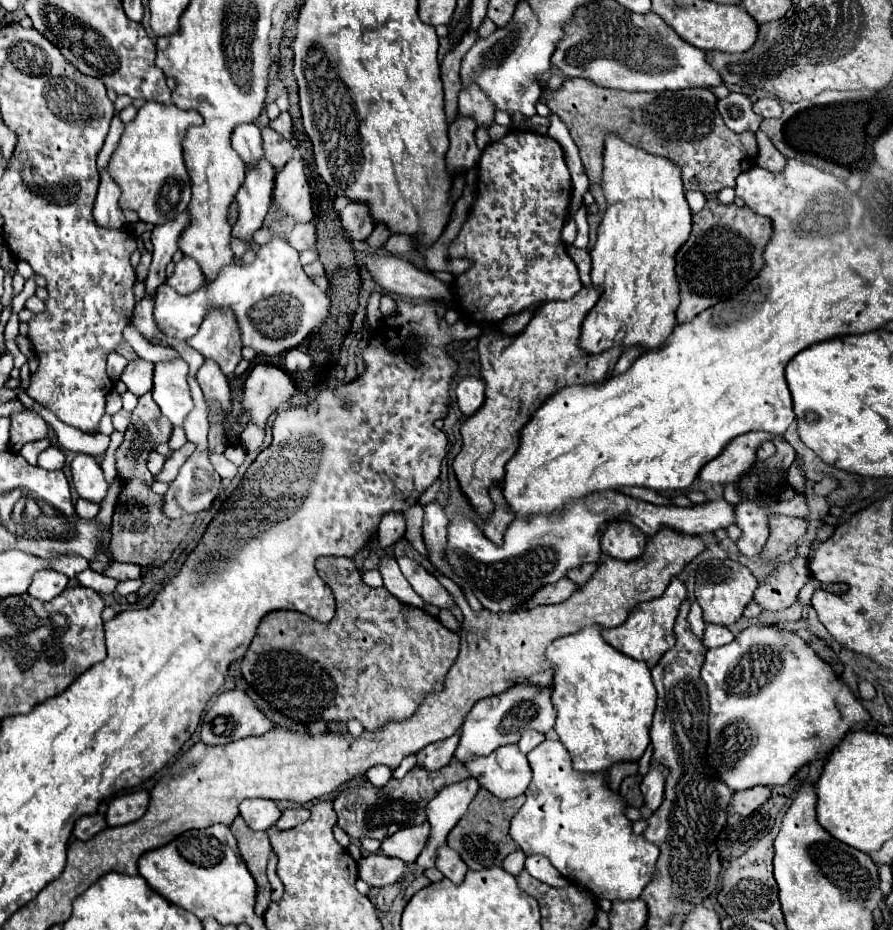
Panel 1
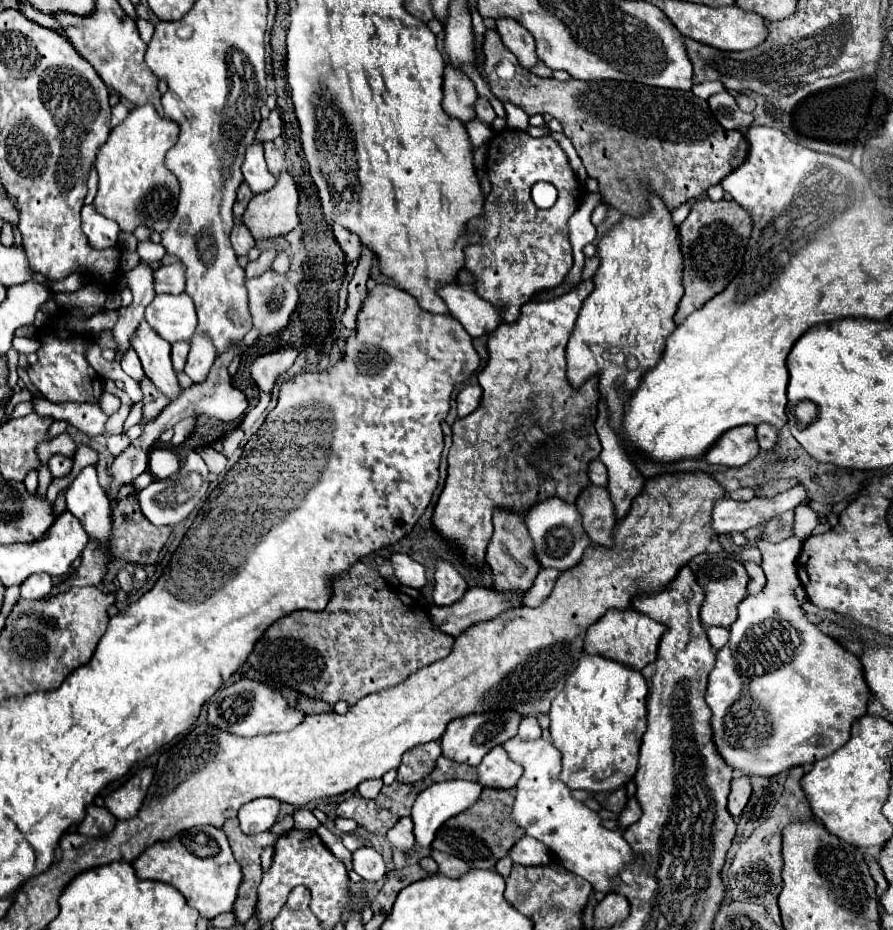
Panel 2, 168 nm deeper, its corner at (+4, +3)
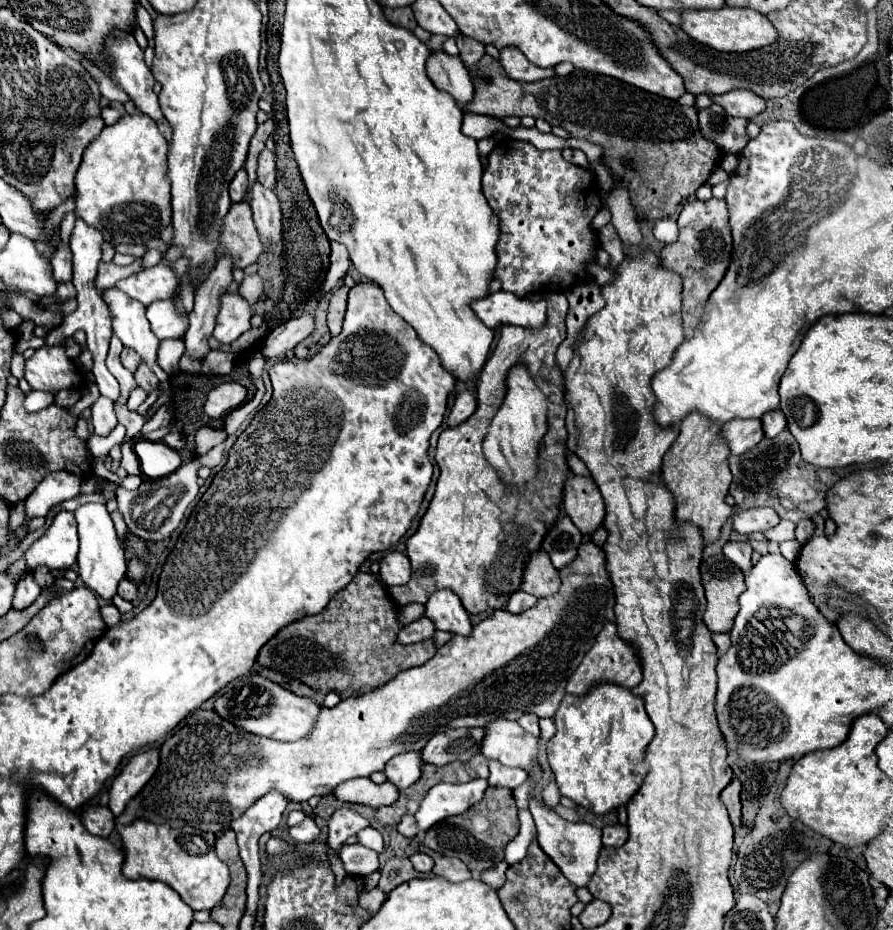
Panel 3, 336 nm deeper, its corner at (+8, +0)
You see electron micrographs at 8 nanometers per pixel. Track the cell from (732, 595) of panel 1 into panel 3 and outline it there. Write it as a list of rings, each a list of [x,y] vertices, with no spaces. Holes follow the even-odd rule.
[[[723,554],[703,560],[701,576],[707,596],[705,624],[711,632],[729,632],[739,612],[737,598],[745,590],[745,576]]]

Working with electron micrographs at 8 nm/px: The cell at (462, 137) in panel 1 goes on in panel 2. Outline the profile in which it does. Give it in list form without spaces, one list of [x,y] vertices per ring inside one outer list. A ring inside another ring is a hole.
[[[449,65],[445,67],[445,75],[443,75],[443,109],[449,117],[459,119],[463,125],[467,125],[469,121],[475,119],[475,105],[477,99],[477,91],[475,85],[471,83],[469,77],[465,77],[463,73],[455,71],[453,67],[449,69]]]

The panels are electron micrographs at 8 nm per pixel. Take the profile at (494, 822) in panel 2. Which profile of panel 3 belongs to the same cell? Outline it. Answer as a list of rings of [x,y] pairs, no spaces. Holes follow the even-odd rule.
[[[489,786],[485,790],[485,798],[477,802],[473,808],[431,826],[423,836],[423,844],[443,856],[459,858],[471,872],[483,872],[503,860],[505,846],[517,834],[519,834],[519,818],[513,792],[507,788]]]

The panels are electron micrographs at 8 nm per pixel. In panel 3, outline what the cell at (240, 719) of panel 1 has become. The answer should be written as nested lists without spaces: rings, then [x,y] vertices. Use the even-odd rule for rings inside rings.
[[[245,676],[235,680],[225,694],[217,696],[215,712],[247,732],[281,742],[295,742],[311,734],[311,728],[315,726],[315,720],[321,712],[321,706],[313,698],[297,696],[291,690],[285,690],[263,676]]]

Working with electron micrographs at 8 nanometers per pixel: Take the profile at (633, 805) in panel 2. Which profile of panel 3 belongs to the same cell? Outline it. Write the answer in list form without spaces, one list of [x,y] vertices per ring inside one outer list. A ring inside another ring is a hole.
[[[605,826],[603,828],[603,846],[605,848],[619,848],[627,840],[627,828],[625,826]]]

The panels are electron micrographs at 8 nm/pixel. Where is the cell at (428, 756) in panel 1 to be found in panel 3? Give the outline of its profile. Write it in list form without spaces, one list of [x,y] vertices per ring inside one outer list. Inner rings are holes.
[[[405,752],[405,754],[391,758],[387,762],[387,768],[383,768],[383,770],[385,770],[385,776],[389,782],[393,782],[399,790],[405,790],[419,780],[421,764],[423,764],[423,760],[421,760],[419,752]]]

